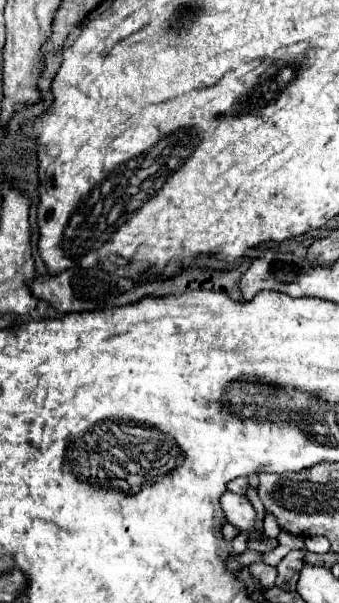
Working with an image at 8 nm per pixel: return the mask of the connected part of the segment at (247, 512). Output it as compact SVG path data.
M227 491L221 497L221 505L223 505L227 521L231 525L235 525L241 533L247 533L247 541L263 541L265 539L263 527L261 529L255 527L257 511L245 495L235 495L235 493Z

